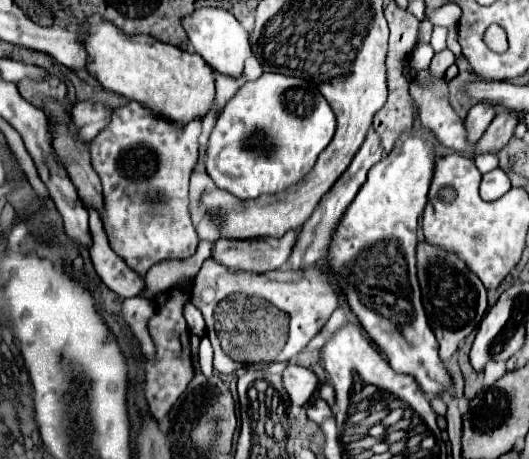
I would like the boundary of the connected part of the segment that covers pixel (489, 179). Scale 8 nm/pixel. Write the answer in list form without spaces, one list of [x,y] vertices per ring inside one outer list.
[[[495,168],[487,174],[483,174],[483,182],[481,182],[481,198],[491,202],[491,200],[497,200],[501,198],[505,192],[509,192],[511,188],[511,182],[509,182],[509,176],[501,170],[501,168]]]

